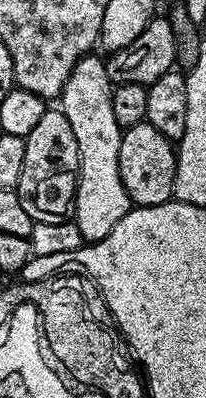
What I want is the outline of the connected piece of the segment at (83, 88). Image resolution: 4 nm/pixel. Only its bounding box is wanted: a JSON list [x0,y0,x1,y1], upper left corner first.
[61,53,133,243]

